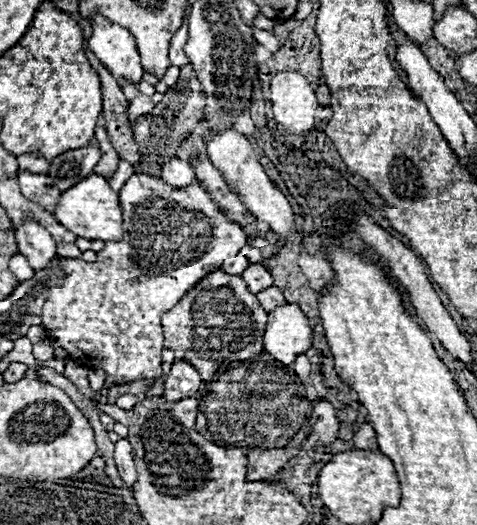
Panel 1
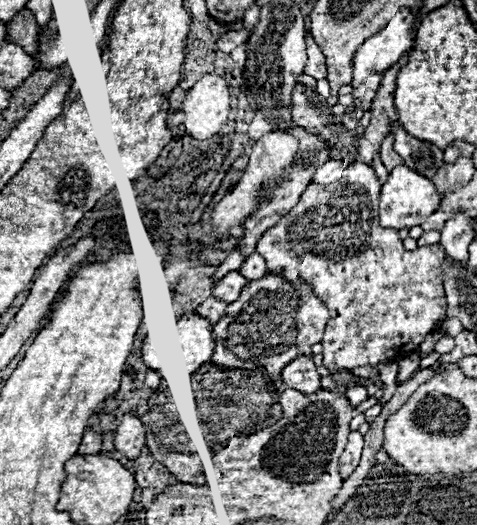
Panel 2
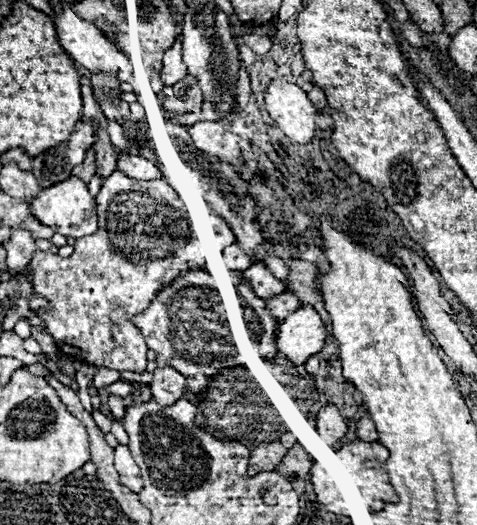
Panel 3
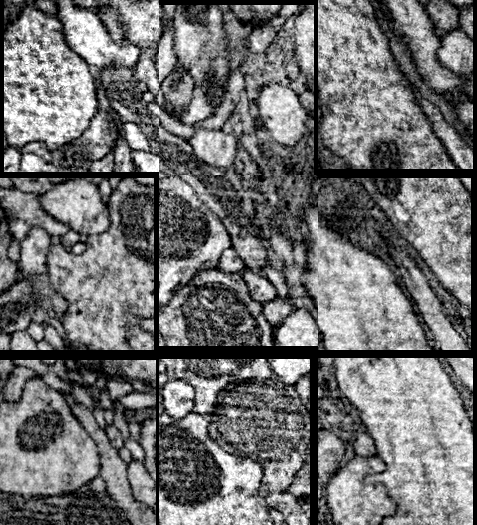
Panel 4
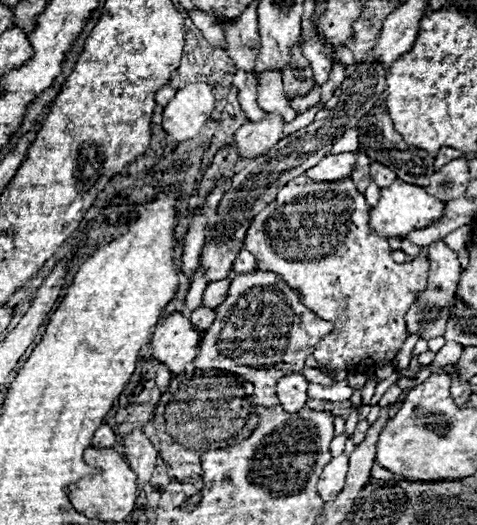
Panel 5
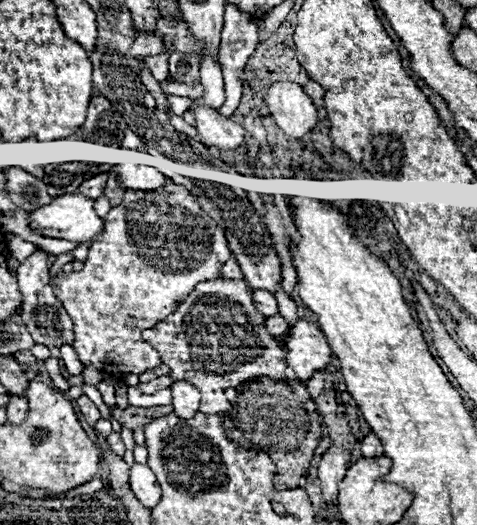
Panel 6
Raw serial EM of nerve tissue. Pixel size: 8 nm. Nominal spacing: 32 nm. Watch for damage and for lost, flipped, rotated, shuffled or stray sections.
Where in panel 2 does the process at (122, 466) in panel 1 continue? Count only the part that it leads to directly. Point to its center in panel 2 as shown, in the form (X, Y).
(351, 458)

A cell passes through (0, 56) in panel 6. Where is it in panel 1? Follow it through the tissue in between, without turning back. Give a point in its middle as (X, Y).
(50, 103)

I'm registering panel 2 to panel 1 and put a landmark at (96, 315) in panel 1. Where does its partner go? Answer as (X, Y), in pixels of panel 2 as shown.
(393, 305)

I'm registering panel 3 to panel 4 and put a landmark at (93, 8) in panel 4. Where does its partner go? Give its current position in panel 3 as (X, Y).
(94, 18)

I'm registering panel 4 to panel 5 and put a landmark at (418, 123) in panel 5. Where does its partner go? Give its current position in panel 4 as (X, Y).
(65, 119)

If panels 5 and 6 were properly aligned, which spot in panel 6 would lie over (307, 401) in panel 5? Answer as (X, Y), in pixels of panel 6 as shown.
(170, 405)

